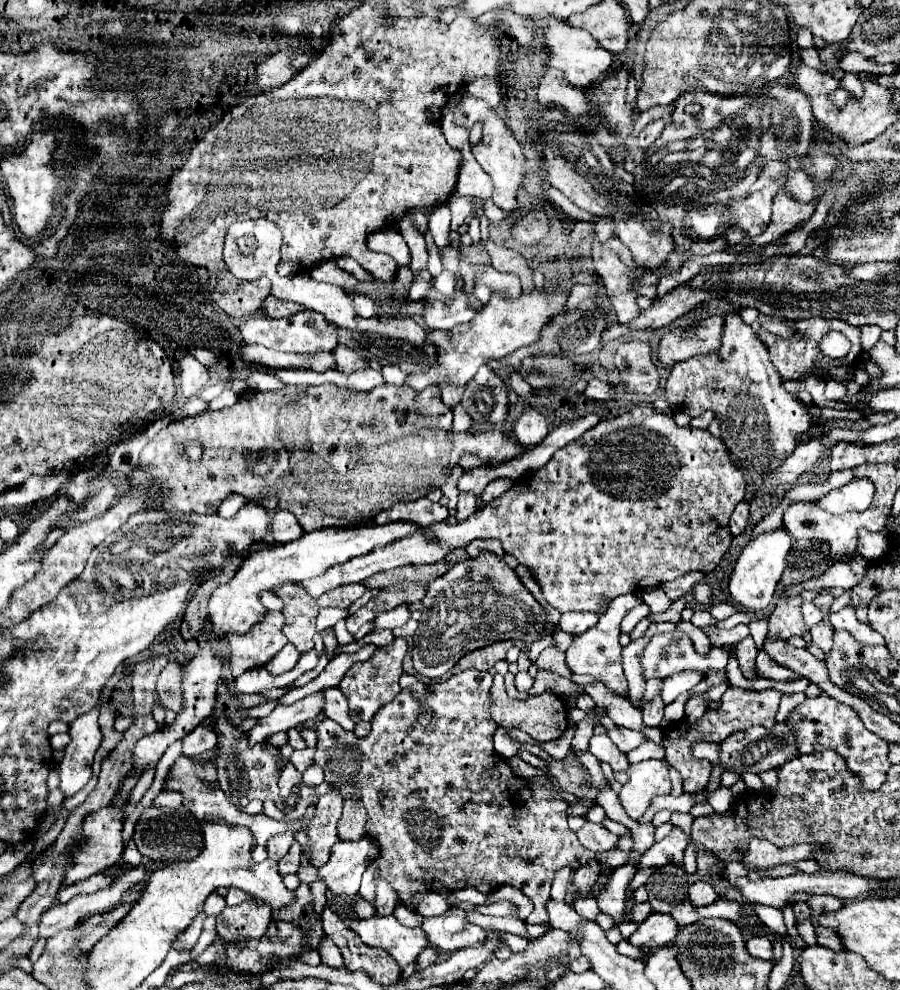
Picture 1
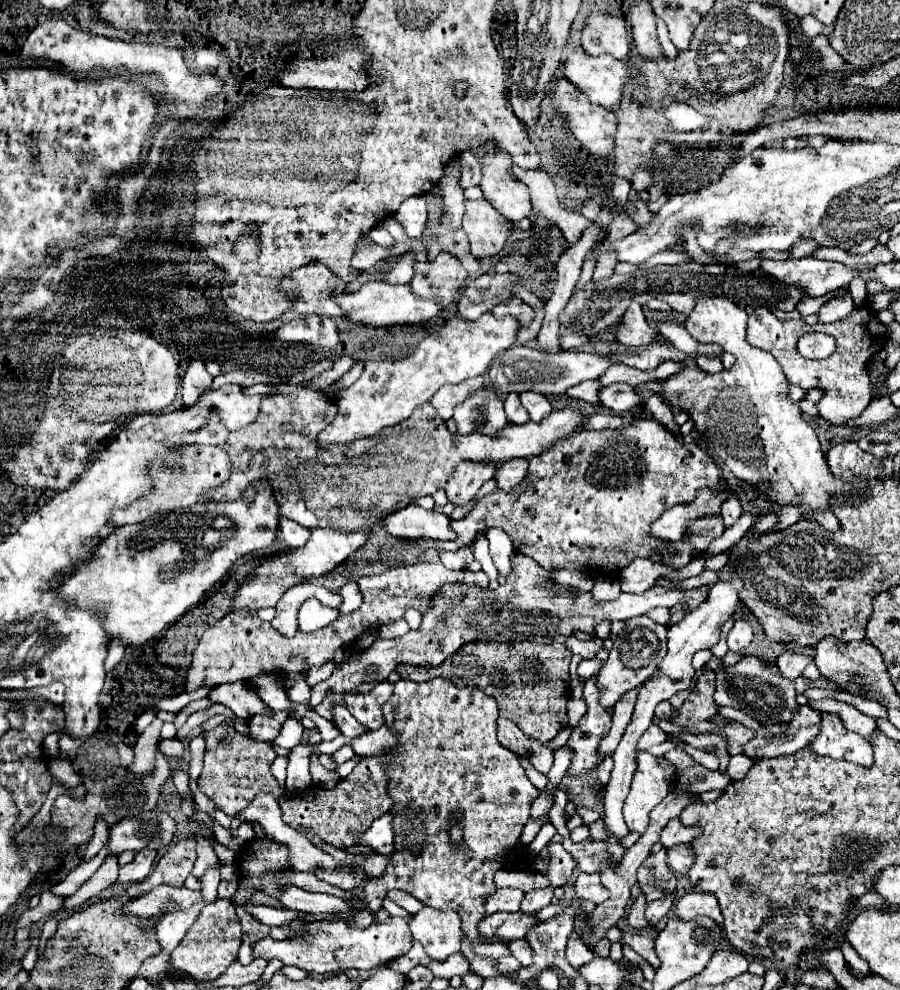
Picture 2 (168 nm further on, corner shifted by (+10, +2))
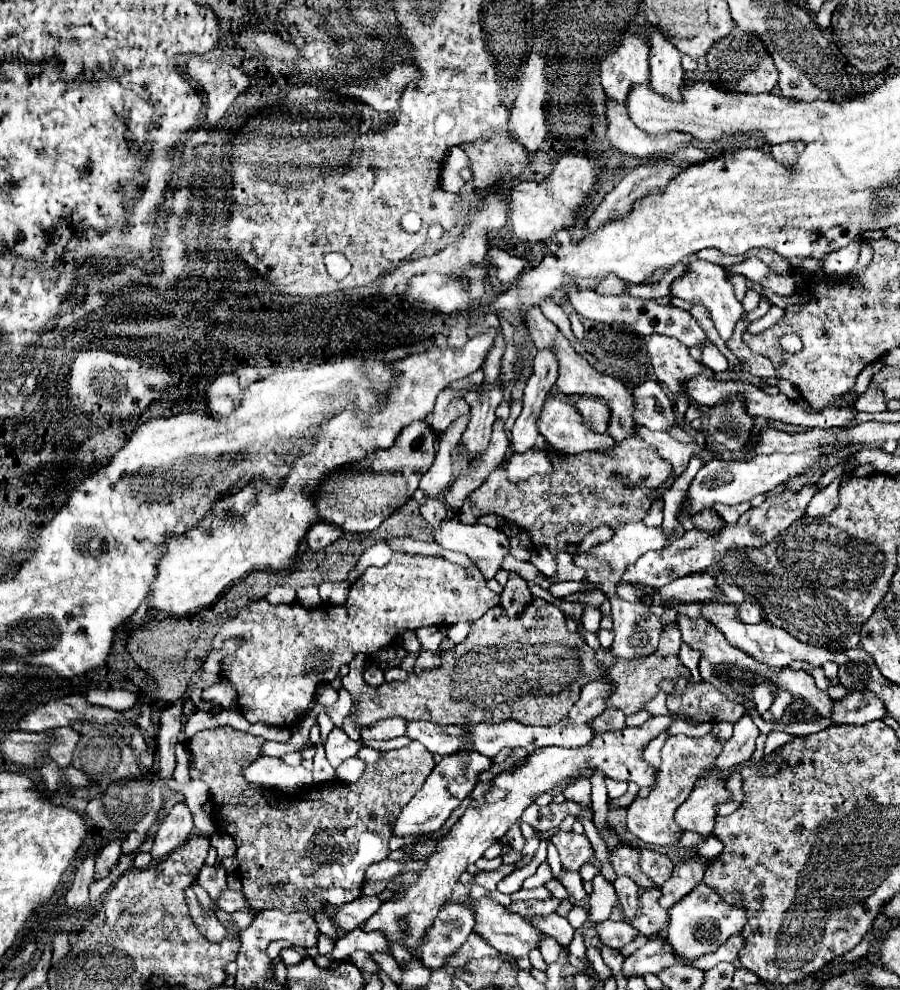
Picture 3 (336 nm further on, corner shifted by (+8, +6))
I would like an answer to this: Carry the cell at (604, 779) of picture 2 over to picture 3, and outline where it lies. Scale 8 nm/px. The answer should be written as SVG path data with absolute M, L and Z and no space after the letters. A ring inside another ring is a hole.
M611 778L605 779L609 799L617 799L623 796L628 789L628 783L625 781L618 782Z

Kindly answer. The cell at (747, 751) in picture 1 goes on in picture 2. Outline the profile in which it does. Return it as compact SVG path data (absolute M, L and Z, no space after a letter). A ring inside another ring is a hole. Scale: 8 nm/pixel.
M800 706L790 724L772 724L760 726L756 738L750 740L744 748L750 758L774 758L784 754L794 754L800 748L808 746L820 732L822 712L810 706Z

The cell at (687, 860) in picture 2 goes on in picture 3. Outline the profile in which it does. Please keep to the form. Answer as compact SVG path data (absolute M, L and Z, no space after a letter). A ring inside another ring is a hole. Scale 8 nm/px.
M710 836L710 838L702 840L700 844L696 844L692 850L694 850L694 858L702 858L702 860L710 862L712 858L716 858L722 852L722 842L718 838Z

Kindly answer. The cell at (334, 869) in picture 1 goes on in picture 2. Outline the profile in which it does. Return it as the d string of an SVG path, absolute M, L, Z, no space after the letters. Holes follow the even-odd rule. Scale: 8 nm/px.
M388 812L378 818L370 830L362 838L362 846L374 848L378 854L392 854L394 852L394 830L392 830L394 814Z

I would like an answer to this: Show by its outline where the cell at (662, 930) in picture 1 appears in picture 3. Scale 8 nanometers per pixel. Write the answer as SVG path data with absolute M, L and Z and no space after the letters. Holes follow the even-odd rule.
M686 860L674 866L674 874L672 878L668 878L664 882L662 896L660 896L660 906L664 910L670 910L680 898L684 898L692 888L696 888L704 876L708 862L700 862L700 860Z

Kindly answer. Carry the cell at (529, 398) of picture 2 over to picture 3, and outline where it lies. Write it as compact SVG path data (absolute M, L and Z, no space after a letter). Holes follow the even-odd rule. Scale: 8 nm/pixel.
M554 396L546 398L536 426L550 446L568 454L608 450L614 446L614 438L610 434L596 434L588 430L576 408Z

